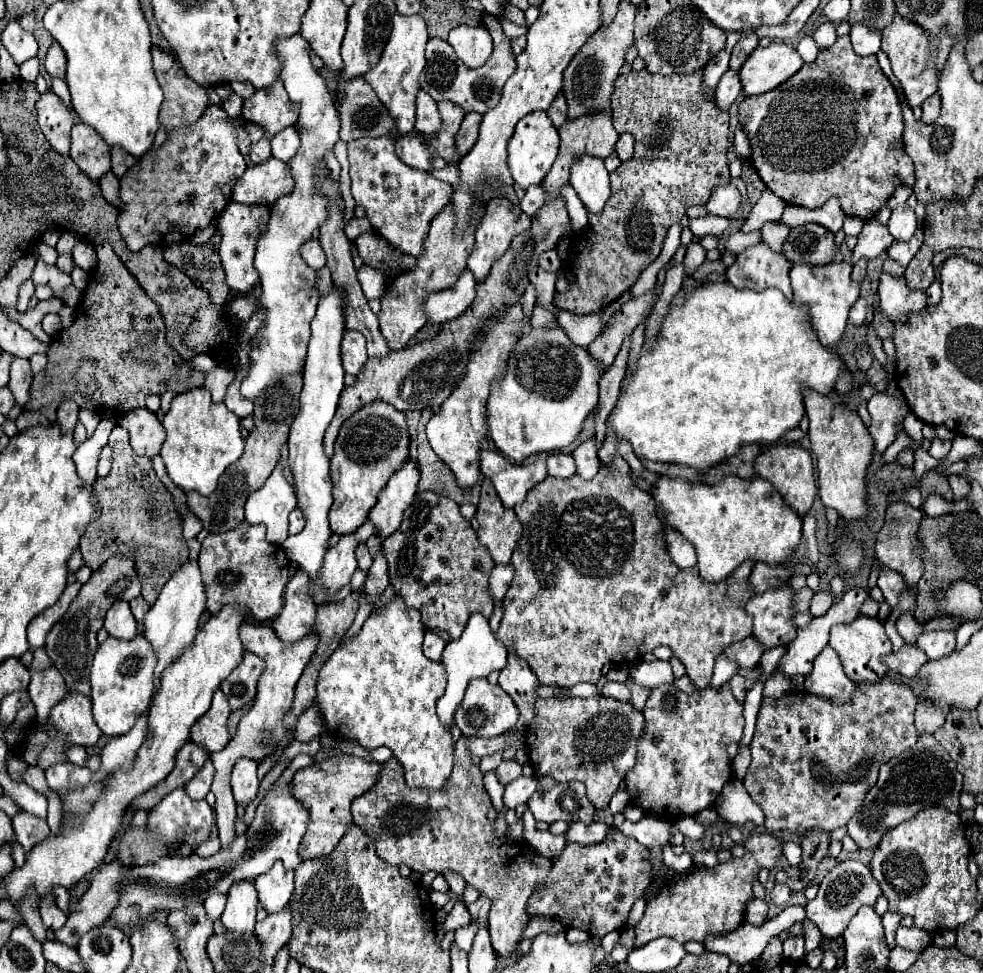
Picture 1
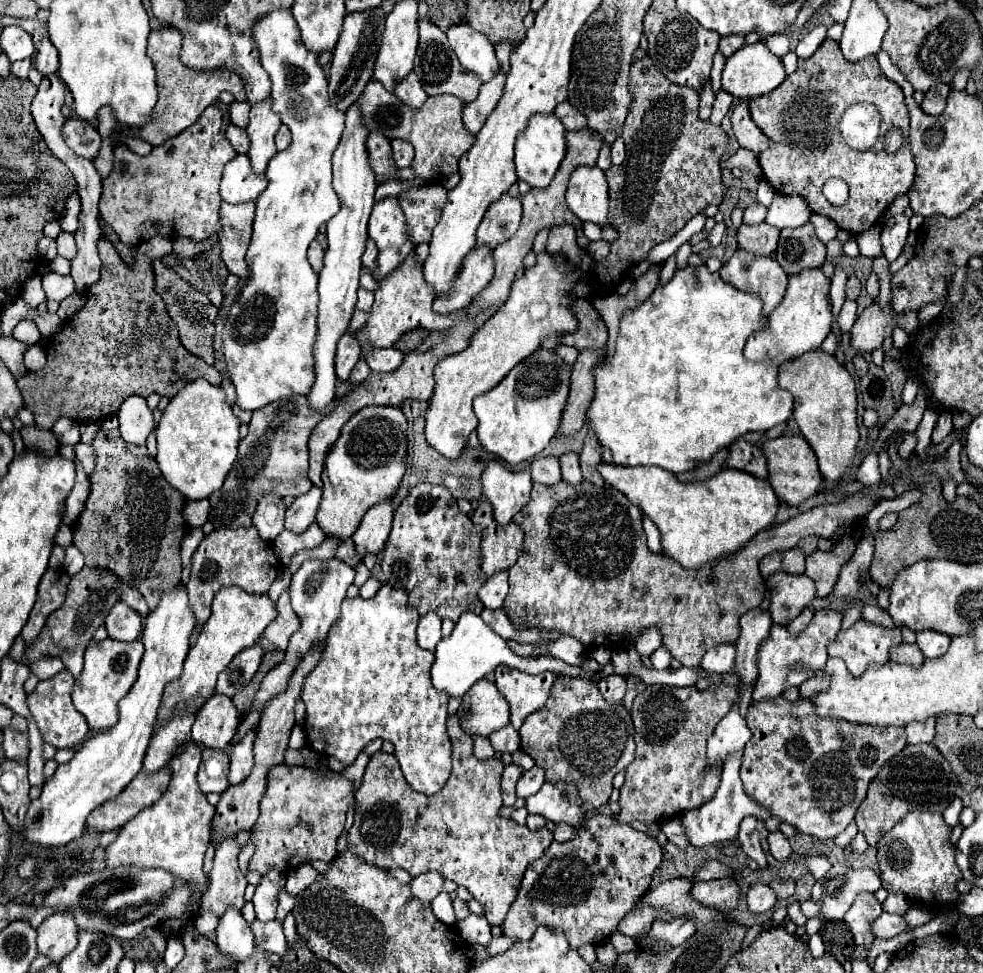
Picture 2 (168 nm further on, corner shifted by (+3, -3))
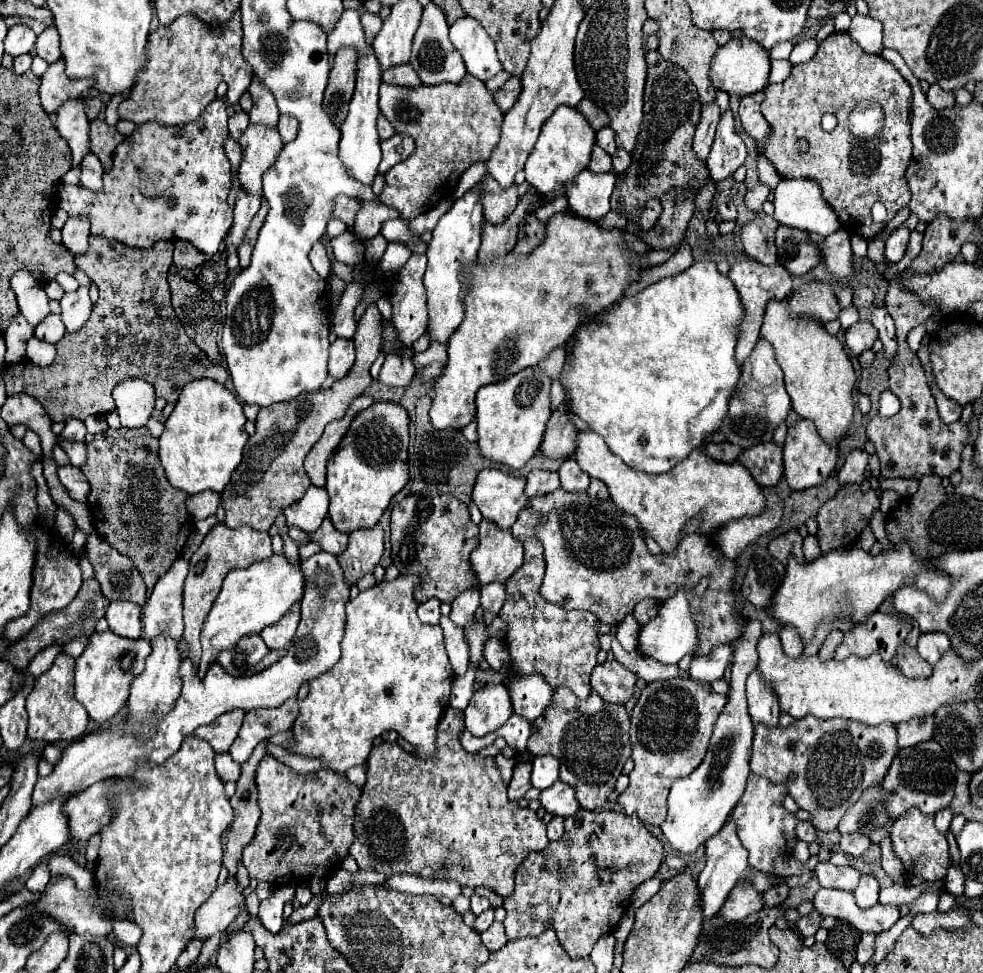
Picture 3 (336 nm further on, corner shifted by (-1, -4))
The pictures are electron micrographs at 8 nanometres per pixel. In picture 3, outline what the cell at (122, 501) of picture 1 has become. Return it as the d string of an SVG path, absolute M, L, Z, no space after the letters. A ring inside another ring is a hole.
M107 428L95 434L93 440L87 444L87 462L81 468L91 484L87 508L91 512L97 534L105 538L113 548L121 550L121 554L129 554L129 558L137 562L137 568L141 570L141 576L149 590L155 586L159 576L169 570L173 560L179 558L191 532L191 516L185 508L187 494L167 482L157 450L159 440L151 436L147 428Z

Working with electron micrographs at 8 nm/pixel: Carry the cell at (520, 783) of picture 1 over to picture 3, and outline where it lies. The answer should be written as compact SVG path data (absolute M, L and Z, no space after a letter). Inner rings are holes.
M537 756L533 760L533 786L539 790L549 788L555 780L559 780L559 760L555 756Z

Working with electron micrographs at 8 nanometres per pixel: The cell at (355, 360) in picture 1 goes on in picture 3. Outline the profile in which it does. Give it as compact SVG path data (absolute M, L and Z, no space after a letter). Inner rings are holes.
M337 338L329 348L329 374L343 378L355 362L355 344L347 338Z

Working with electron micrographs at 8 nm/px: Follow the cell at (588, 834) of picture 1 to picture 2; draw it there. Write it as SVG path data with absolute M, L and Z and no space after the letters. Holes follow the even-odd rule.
M557 823L555 831L553 831L553 837L555 837L555 841L563 843L563 841L573 839L573 835L575 835L575 833L577 833L577 831L575 831L571 825L567 825L567 823Z

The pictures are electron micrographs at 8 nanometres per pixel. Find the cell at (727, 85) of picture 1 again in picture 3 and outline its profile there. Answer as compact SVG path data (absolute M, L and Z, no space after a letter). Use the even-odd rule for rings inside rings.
M727 110L721 116L721 122L717 126L717 134L707 158L707 168L711 170L711 178L715 182L725 180L731 176L743 162L745 162L747 150L741 140L741 136L735 134L735 124L731 118L731 110Z

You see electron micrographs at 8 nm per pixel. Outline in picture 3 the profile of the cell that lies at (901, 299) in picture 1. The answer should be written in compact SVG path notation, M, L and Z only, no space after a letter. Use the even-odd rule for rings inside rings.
M865 320L865 322L857 322L855 326L845 330L845 344L855 356L859 356L861 352L865 352L865 350L869 350L873 346L877 336L879 334L877 334L875 326Z

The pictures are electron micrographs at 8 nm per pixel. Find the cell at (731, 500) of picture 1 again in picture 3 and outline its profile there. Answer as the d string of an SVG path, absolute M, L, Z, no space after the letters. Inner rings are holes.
M579 430L575 460L591 478L605 482L615 506L621 512L635 516L643 538L653 538L663 552L673 552L679 546L681 528L697 514L703 514L701 532L711 534L717 526L723 526L733 518L761 514L765 506L761 488L741 464L713 460L705 454L703 446L699 450L695 448L693 454L689 454L685 462L673 466L673 470L665 474L647 474L625 466L621 458L607 450L605 440L593 430Z

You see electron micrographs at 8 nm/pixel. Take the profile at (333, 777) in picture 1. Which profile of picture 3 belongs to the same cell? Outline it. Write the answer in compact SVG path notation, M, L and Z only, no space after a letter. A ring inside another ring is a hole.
M265 756L255 772L261 818L255 838L243 848L243 866L249 878L273 886L289 884L291 878L309 878L323 868L341 866L353 844L355 804L361 788L333 770L297 774L273 756Z

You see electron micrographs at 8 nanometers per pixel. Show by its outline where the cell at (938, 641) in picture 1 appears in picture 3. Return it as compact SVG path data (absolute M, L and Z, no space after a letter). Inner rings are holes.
M927 632L919 636L917 642L917 652L923 660L927 660L931 666L935 666L939 662L939 658L951 650L951 642L947 638L947 634L943 632Z

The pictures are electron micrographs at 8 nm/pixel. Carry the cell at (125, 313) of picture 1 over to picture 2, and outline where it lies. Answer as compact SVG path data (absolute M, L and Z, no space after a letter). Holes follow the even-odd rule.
M151 237L149 241L137 245L137 259L133 267L127 267L117 255L115 247L107 239L99 239L97 243L101 255L101 279L93 283L85 293L85 307L73 315L59 333L47 339L47 363L41 371L27 373L17 381L17 387L23 395L25 407L29 407L35 415L35 423L41 429L51 429L59 417L69 417L79 423L105 419L109 415L117 415L121 403L131 397L147 397L151 393L159 393L165 397L173 397L181 387L191 381L205 379L211 385L221 383L221 375L215 367L205 365L199 357L193 357L179 341L177 327L171 323L163 299L155 293L151 261L167 255L171 251L171 241L167 237Z

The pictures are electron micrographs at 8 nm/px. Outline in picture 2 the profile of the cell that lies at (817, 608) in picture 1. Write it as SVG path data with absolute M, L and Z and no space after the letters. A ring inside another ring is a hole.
M805 609L799 617L795 617L795 619L787 625L787 629L789 629L791 633L799 633L799 629L805 629L805 625L811 621L811 617L813 617L813 611L811 611L811 609Z

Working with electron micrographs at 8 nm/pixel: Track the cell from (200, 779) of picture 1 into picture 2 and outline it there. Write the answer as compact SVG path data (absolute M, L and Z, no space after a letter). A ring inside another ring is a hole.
M203 749L203 761L197 773L199 791L203 793L223 793L227 789L229 757L219 749Z

